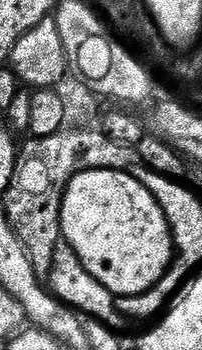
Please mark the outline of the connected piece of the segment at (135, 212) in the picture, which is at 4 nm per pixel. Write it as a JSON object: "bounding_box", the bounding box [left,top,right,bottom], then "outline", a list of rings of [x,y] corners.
{"bounding_box":[61,169,174,297],"outline":[[[87,169],[75,173],[61,203],[61,235],[79,262],[83,262],[87,274],[94,276],[116,297],[142,295],[151,290],[174,260],[173,236],[164,210],[151,190],[140,184],[129,170]]]}

